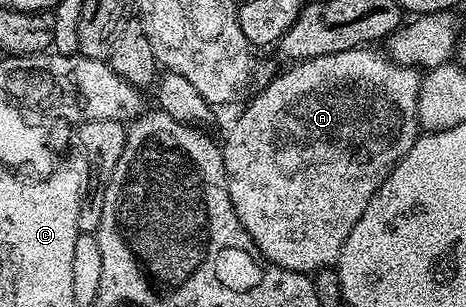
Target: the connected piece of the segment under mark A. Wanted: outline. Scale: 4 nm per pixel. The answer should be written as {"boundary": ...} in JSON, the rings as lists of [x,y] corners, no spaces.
{"boundary":[[[372,46],[351,48],[325,56],[315,56],[309,60],[301,60],[288,66],[281,76],[276,76],[248,105],[244,113],[232,124],[228,137],[222,140],[224,154],[224,173],[228,179],[230,202],[238,214],[244,229],[254,238],[261,257],[272,264],[291,272],[315,274],[321,268],[332,268],[339,261],[340,251],[350,238],[350,230],[362,218],[362,210],[370,202],[370,198],[382,186],[382,182],[394,170],[394,166],[414,146],[420,123],[418,122],[418,90],[420,89],[421,73],[414,68],[407,68],[388,59],[383,51],[375,52]]]}

